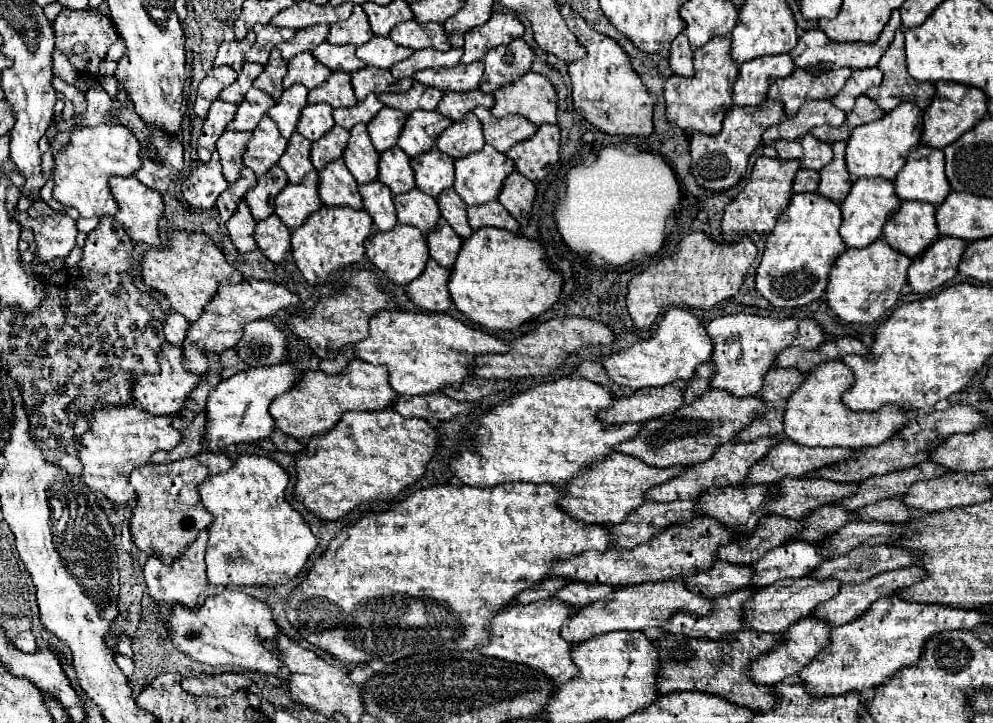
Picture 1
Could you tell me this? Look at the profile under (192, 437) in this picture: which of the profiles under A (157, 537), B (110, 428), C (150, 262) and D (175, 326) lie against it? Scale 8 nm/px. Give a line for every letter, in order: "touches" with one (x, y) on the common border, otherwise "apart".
A: touches (178, 459)
B: touches (167, 450)
C: apart
D: apart

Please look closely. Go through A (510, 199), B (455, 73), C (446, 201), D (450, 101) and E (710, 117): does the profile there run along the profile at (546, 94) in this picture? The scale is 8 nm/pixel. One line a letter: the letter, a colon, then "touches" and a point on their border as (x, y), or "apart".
A: apart
B: apart
C: apart
D: touches (494, 101)
E: apart

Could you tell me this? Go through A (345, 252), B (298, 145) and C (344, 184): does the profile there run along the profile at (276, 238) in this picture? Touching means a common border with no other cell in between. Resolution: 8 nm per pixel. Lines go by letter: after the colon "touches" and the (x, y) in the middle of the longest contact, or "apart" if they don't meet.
A: touches (290, 243)
B: apart
C: apart

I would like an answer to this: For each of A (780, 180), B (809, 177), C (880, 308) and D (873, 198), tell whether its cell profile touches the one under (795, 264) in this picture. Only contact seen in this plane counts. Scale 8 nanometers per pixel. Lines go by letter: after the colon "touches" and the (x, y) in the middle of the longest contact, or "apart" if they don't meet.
A: touches (779, 215)
B: touches (805, 192)
C: touches (830, 270)
D: touches (840, 226)

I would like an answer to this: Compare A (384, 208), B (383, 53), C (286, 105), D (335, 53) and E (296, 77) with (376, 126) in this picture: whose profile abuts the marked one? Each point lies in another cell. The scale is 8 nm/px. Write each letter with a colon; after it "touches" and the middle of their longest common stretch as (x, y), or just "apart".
A: apart
B: apart
C: apart
D: apart
E: apart

